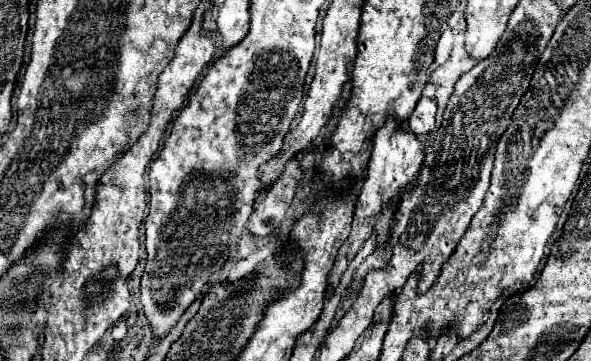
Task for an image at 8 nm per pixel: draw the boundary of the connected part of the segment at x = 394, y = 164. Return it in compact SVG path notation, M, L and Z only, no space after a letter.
M388 118L386 124L374 134L374 150L372 150L372 156L368 162L368 176L362 182L362 190L360 190L360 196L356 202L352 232L338 252L340 262L342 262L342 258L346 258L350 262L356 256L356 252L360 250L360 246L364 244L364 240L376 232L376 250L355 271L352 292L360 286L360 282L364 280L370 270L384 269L387 266L392 255L392 250L388 248L392 214L394 214L392 204L396 204L400 200L400 194L404 190L408 190L412 186L412 182L418 178L422 162L424 162L424 148L418 142L418 138L412 134L408 124L400 122L396 118Z

